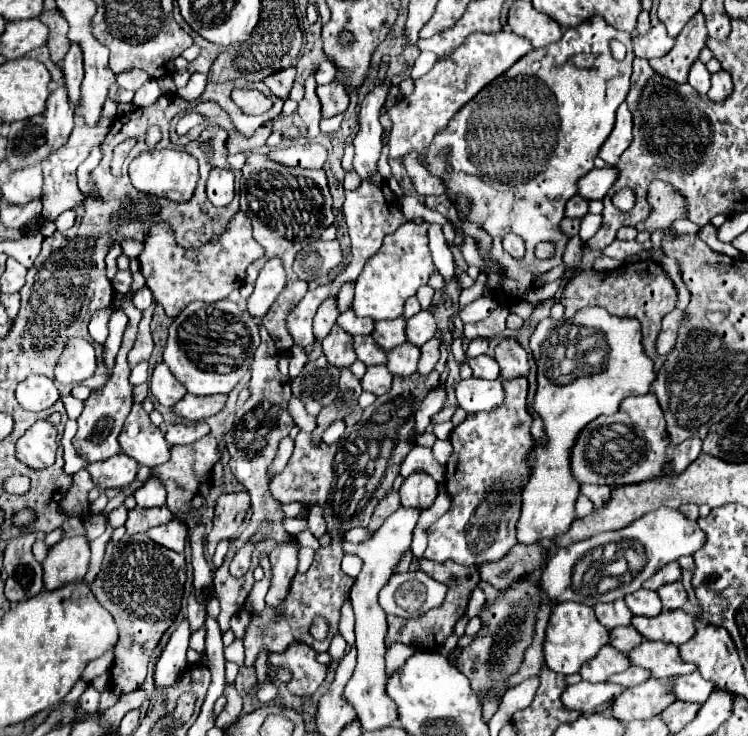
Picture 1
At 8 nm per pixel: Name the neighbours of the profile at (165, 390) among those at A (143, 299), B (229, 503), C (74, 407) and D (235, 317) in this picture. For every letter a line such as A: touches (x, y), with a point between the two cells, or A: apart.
A: apart
B: apart
C: apart
D: touches (175, 377)

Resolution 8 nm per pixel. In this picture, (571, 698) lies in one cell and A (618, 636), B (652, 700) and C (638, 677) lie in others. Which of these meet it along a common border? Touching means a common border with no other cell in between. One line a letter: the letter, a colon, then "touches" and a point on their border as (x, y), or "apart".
A: apart
B: touches (614, 700)
C: touches (617, 684)

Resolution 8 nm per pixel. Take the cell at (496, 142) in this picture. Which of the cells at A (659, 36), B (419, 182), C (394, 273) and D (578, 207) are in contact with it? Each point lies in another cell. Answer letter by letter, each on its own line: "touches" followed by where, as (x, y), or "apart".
A: touches (631, 46)
B: touches (438, 177)
C: apart
D: touches (566, 204)

